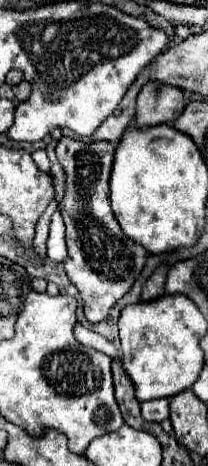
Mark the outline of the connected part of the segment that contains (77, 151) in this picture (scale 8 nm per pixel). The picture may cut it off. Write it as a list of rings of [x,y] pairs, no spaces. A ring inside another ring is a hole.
[[[63,136],[57,142],[57,156],[67,172],[67,192],[59,208],[67,226],[69,252],[63,266],[81,294],[85,318],[89,322],[101,322],[107,318],[109,310],[133,288],[147,260],[147,250],[123,234],[109,204],[113,154],[115,148],[111,142],[85,144],[71,140],[69,136]]]

